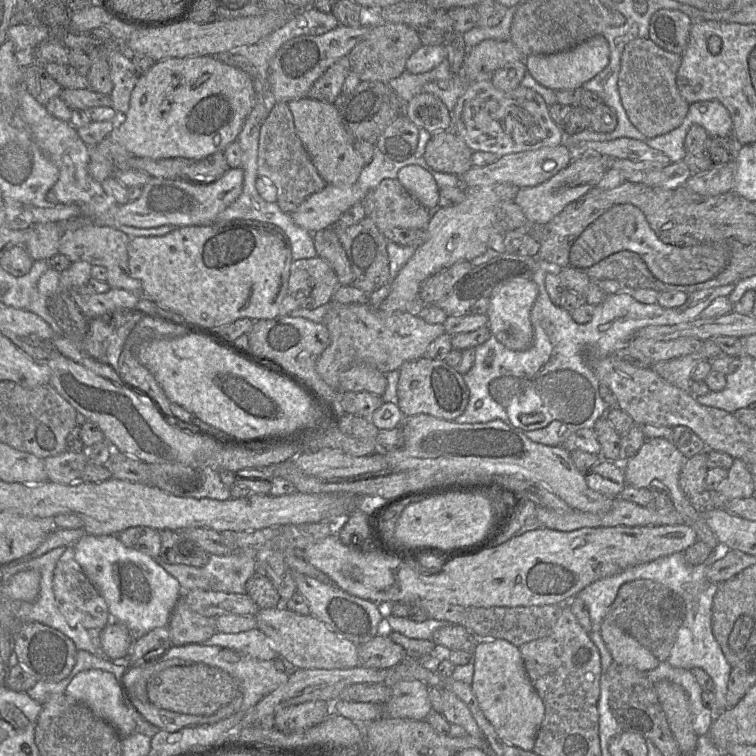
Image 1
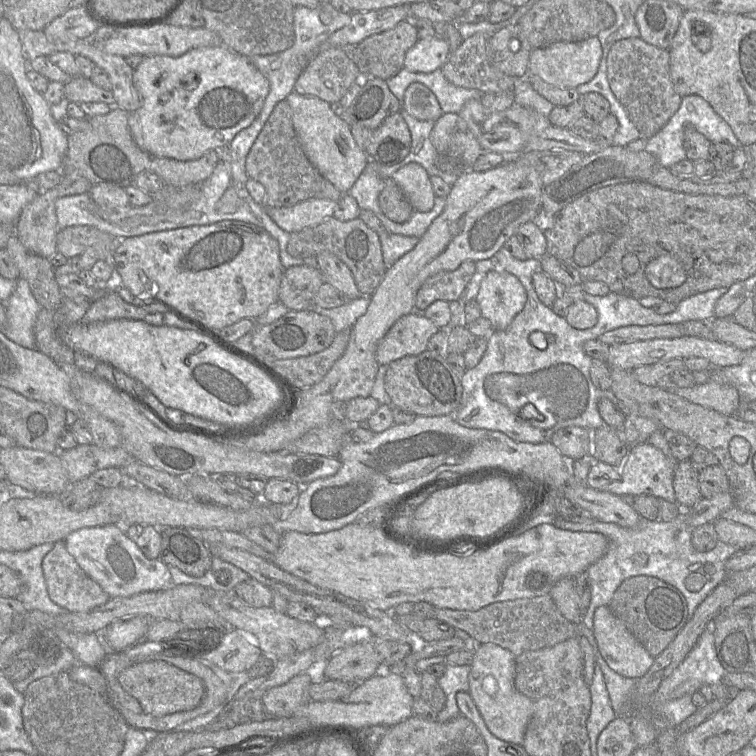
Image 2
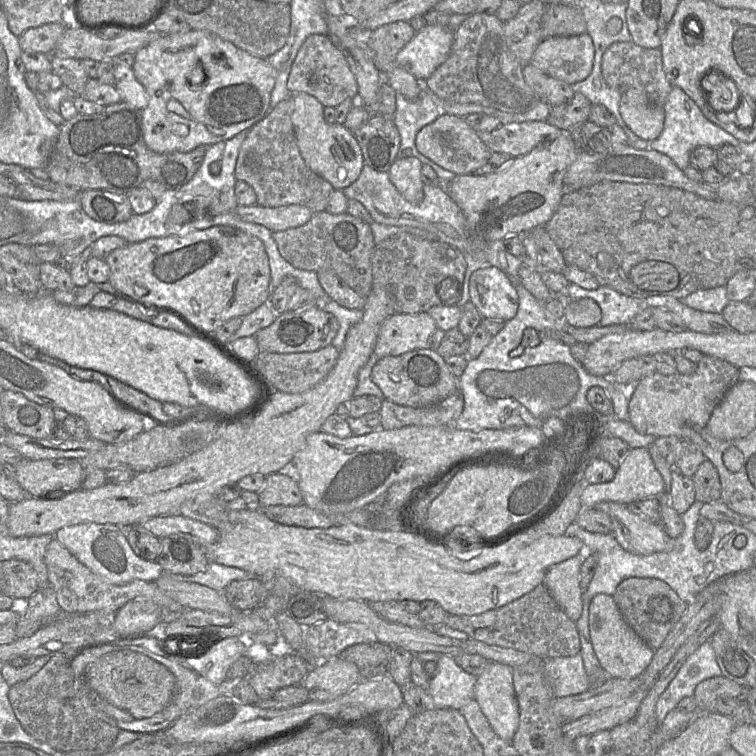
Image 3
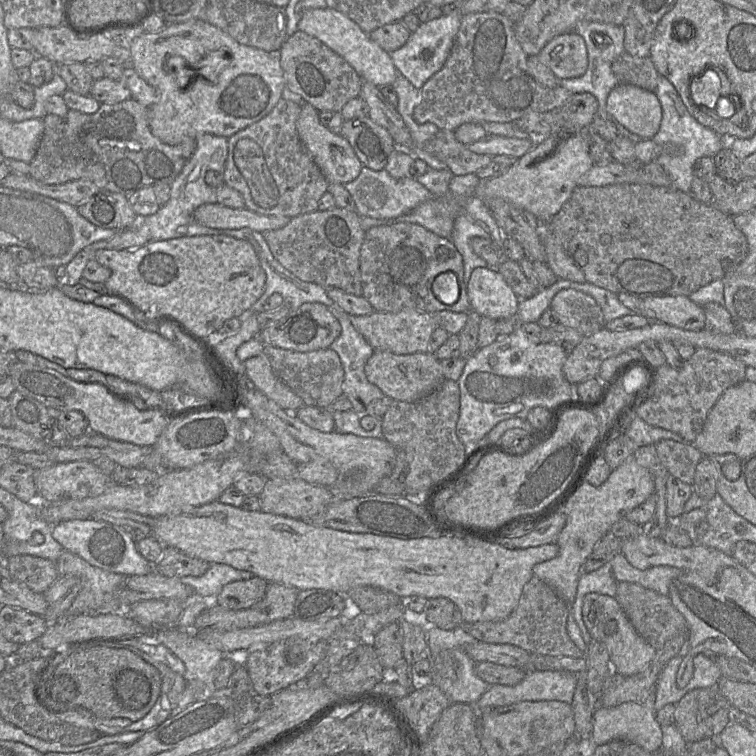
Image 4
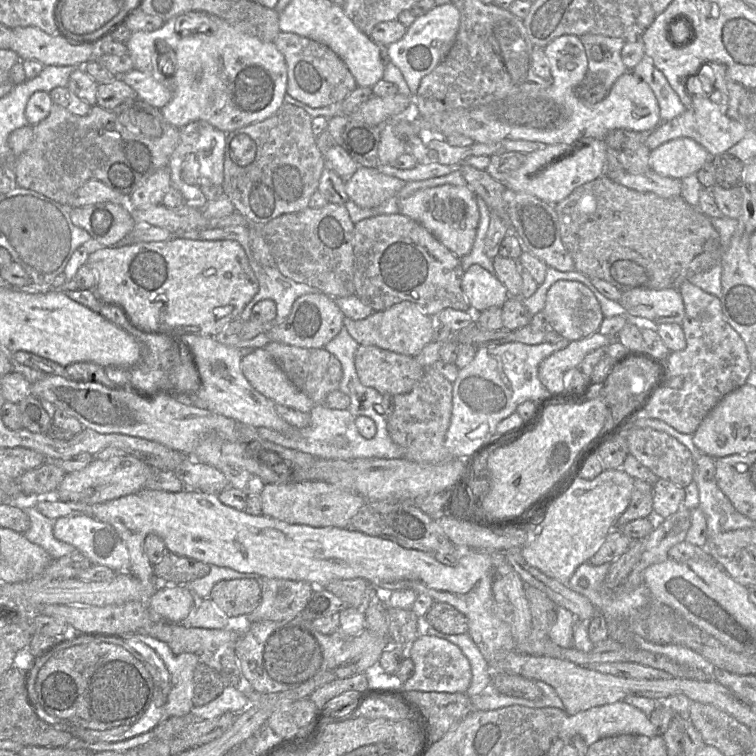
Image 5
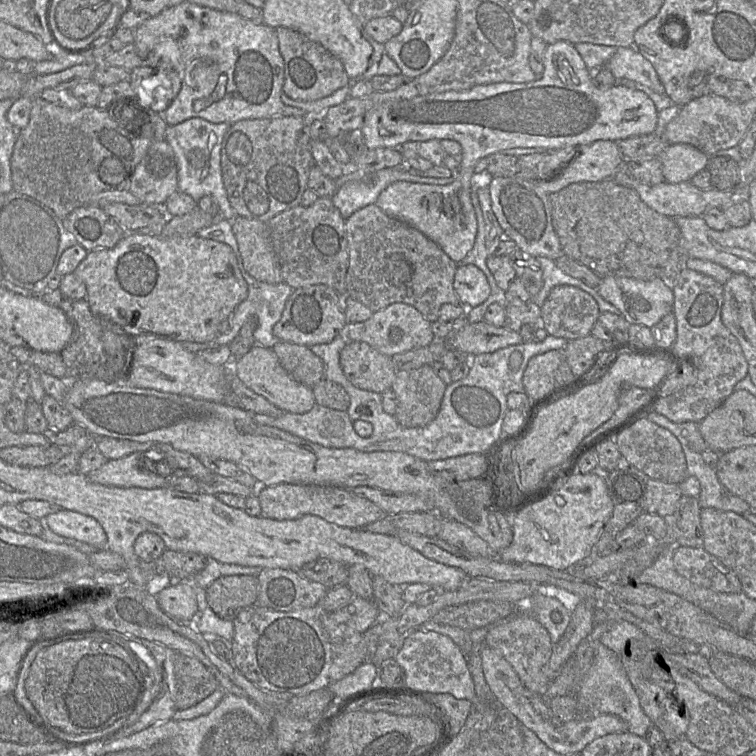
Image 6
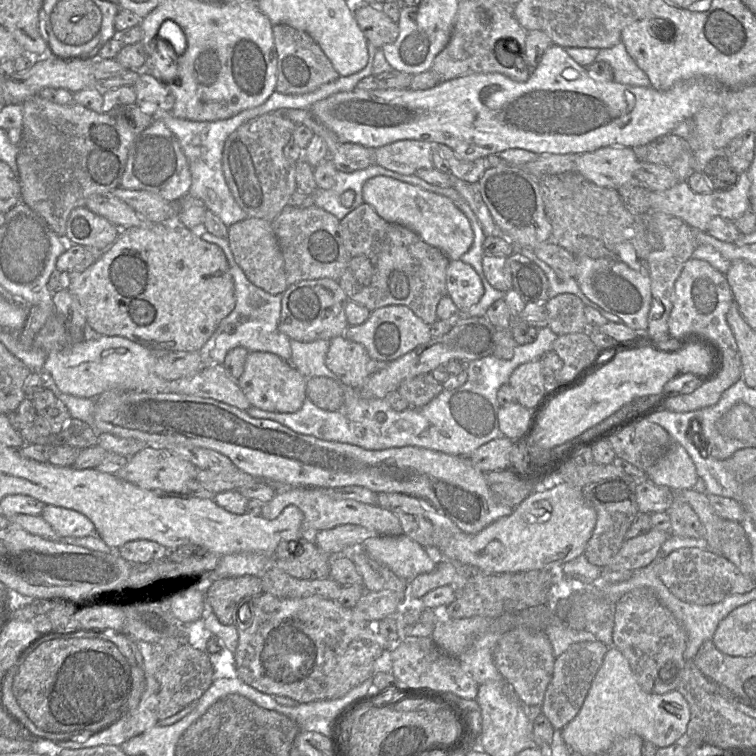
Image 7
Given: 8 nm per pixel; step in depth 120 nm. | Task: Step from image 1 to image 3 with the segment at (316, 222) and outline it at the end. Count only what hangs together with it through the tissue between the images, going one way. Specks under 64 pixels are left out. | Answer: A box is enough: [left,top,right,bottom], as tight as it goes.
[234,204,313,232]

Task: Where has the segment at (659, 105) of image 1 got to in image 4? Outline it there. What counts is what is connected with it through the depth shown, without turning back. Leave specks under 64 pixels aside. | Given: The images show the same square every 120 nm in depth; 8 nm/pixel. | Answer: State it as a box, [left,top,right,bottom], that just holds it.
[611,52,660,92]

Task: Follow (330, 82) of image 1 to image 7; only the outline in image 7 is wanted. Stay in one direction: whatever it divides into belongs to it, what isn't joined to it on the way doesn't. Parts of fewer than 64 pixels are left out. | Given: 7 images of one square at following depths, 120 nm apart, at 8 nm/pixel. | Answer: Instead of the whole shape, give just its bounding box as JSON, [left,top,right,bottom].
[273,24,340,95]

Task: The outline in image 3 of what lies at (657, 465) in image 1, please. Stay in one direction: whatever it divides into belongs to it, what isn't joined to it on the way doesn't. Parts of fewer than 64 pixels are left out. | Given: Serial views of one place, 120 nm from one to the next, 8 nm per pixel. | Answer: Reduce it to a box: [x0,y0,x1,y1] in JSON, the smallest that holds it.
[581,447,664,508]

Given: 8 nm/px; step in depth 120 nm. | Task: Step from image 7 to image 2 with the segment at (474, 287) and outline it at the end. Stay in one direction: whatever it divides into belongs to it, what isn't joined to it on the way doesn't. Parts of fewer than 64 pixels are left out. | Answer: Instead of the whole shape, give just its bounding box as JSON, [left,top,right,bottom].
[475,268,527,331]

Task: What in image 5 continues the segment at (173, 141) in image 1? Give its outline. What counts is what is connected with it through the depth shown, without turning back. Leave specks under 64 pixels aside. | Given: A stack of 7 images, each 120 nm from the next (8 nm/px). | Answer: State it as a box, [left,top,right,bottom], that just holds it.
[126,11,287,133]

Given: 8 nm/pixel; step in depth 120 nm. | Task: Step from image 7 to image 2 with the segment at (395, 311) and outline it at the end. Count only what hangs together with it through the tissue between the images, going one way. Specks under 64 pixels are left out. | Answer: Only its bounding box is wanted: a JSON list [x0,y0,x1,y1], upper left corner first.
[376,312,441,366]

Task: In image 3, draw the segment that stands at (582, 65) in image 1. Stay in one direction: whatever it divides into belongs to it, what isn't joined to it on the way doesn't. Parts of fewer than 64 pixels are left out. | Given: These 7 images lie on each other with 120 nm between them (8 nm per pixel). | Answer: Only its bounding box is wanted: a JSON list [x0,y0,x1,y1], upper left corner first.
[530,34,595,85]

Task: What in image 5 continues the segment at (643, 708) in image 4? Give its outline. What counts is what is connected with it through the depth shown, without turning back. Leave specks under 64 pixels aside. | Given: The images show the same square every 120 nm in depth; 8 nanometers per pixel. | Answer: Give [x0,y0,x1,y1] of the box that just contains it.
[558,700,656,745]

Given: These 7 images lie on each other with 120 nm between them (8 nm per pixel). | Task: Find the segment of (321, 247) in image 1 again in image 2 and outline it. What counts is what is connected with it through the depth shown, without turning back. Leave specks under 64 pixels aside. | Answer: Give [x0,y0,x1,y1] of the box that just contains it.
[316,252,361,301]

